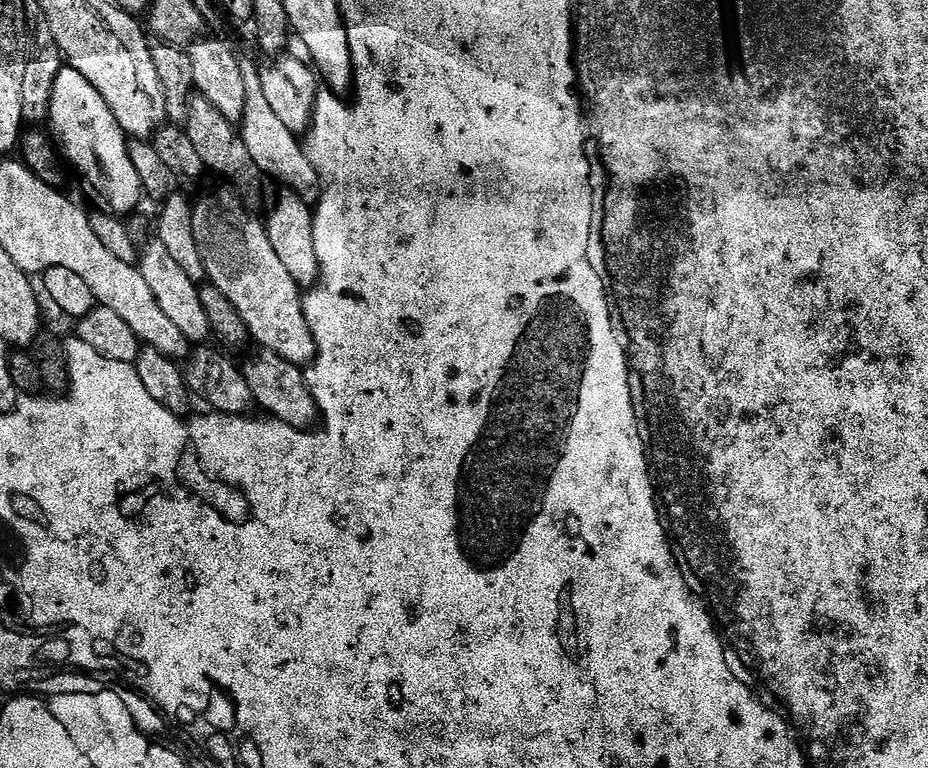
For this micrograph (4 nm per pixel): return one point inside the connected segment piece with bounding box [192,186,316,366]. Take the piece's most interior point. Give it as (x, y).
(234, 243)

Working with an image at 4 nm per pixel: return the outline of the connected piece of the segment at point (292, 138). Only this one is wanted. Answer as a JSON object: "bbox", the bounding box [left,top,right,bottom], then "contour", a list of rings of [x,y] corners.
{"bbox":[240,60,322,198],"contour":[[[248,60],[242,62],[243,82],[246,84],[246,110],[244,119],[240,122],[241,136],[246,142],[246,148],[250,156],[260,167],[265,177],[273,176],[276,180],[285,180],[291,191],[297,192],[299,196],[312,198],[319,193],[322,185],[320,175],[314,170],[312,160],[309,159],[303,143],[298,142],[299,137],[287,129],[279,119],[278,114],[271,109],[266,94],[263,93],[262,80],[259,67]]]}

